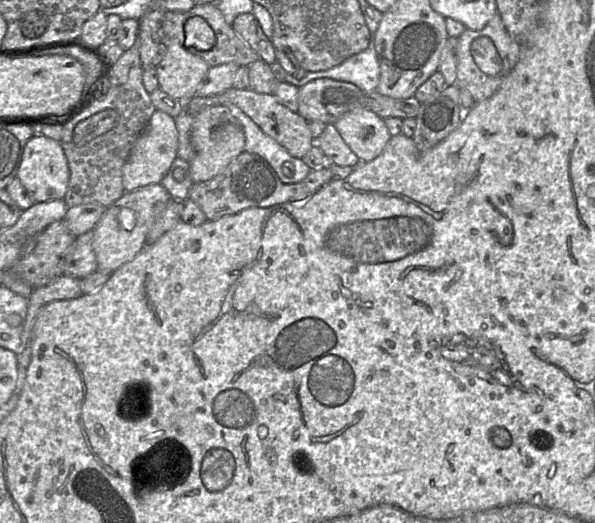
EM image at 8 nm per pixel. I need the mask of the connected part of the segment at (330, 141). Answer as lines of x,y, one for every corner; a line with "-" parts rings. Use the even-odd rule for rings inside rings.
333,124
325,125
320,137
315,142
321,149
327,164
356,167
359,158
345,143

